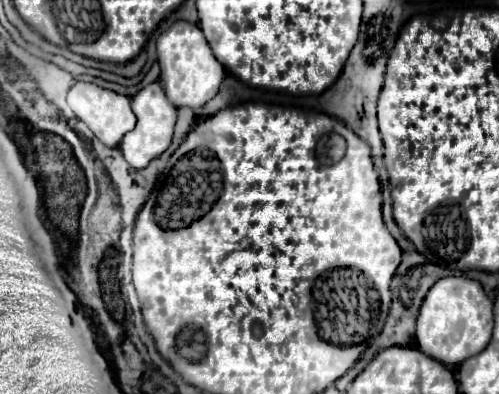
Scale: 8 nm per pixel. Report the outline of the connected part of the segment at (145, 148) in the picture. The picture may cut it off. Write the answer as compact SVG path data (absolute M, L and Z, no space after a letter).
M150 83L142 91L138 91L132 97L132 111L138 117L138 123L132 131L128 131L120 143L120 151L124 159L134 167L134 169L144 169L152 159L162 155L168 145L172 143L172 133L174 133L174 123L176 123L176 107L166 99L166 93L162 85Z

